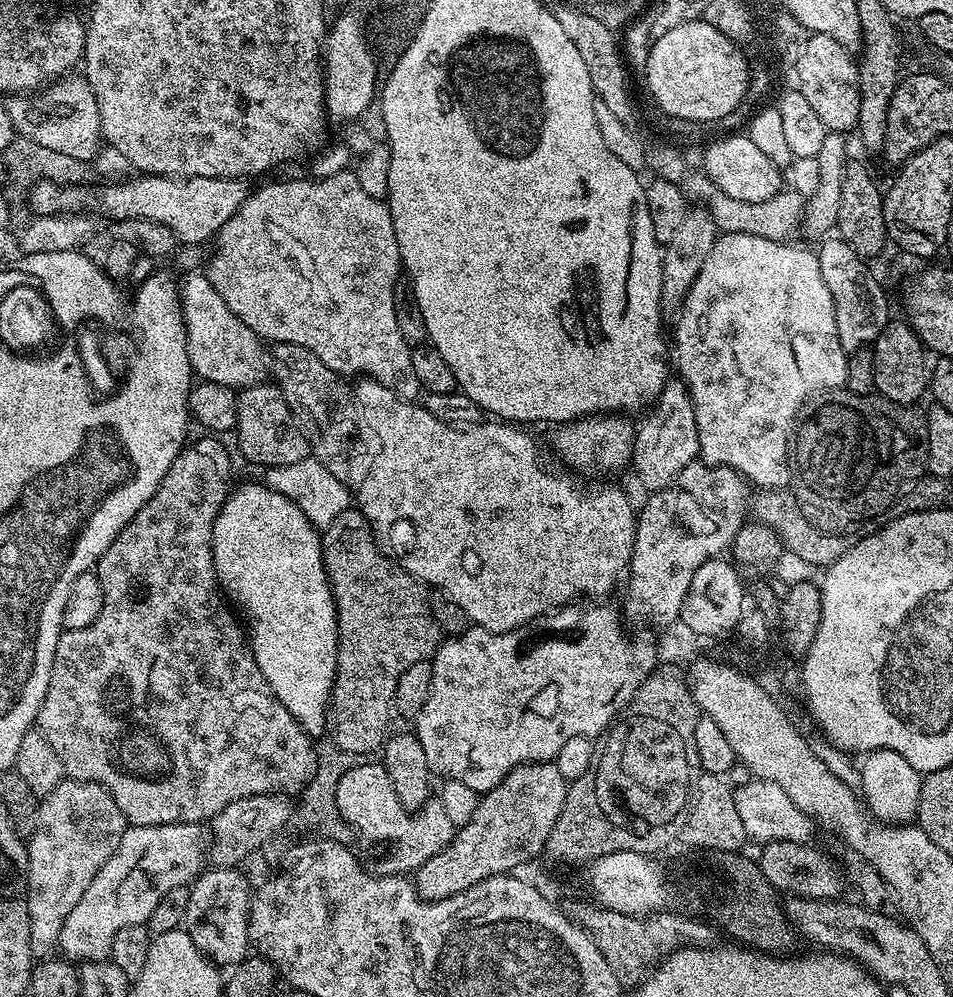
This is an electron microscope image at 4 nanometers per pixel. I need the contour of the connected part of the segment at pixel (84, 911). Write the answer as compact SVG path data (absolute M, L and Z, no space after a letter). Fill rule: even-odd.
M199 824L125 827L118 850L114 850L106 866L94 874L94 882L90 882L86 894L82 894L82 902L70 910L70 918L66 918L66 926L62 926L59 951L72 962L108 960L114 934L126 926L147 924L154 906L158 906L165 894L200 875L204 860L206 864L206 832Z

